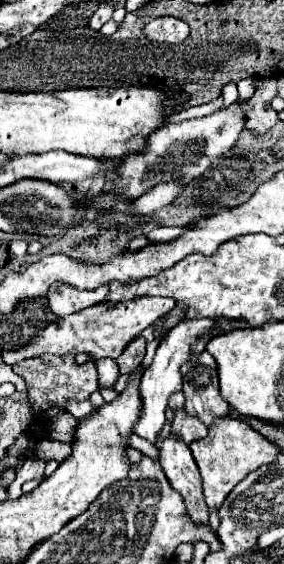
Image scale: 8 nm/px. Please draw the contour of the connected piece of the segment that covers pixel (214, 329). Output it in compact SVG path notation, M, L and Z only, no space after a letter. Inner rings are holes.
M209 318L203 320L187 320L187 322L179 322L175 328L171 328L167 332L167 336L161 340L161 346L157 348L155 360L153 364L143 372L141 376L141 384L139 384L139 396L143 402L141 414L137 424L133 426L133 432L137 436L143 436L145 440L149 440L151 444L155 444L163 424L165 424L165 410L167 410L167 398L173 392L179 392L183 387L183 378L179 368L183 362L187 362L191 358L191 354L199 354L205 350L205 344L221 332L229 332L235 328L243 328L243 322L225 322L225 320L217 320L217 322L209 322ZM197 334L201 334L201 340L197 340Z

